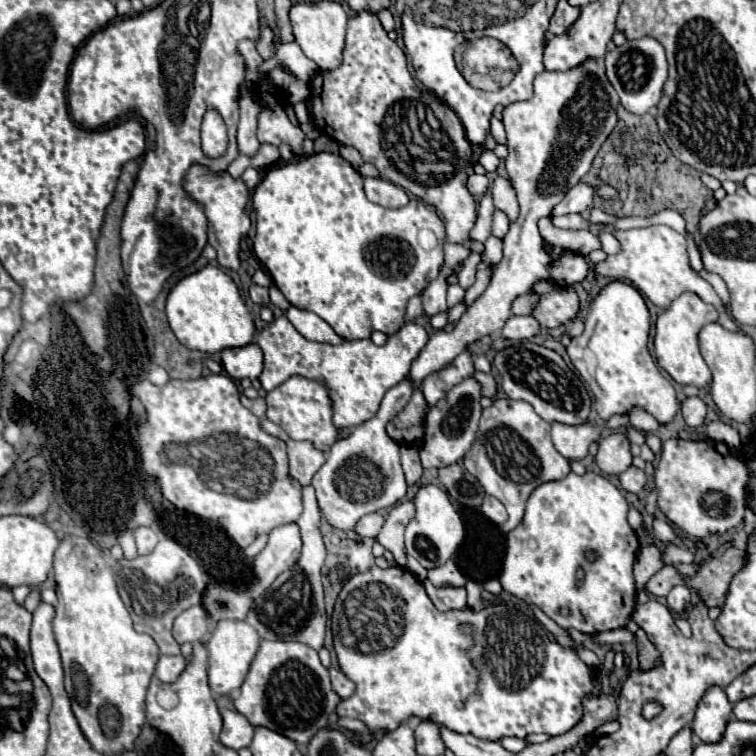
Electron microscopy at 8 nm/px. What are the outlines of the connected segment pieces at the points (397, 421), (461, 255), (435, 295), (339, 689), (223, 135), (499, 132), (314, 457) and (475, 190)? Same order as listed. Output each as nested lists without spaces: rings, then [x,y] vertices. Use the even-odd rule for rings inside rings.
[[[417,388],[413,390],[411,400],[407,406],[397,412],[393,420],[387,422],[387,434],[389,438],[397,440],[401,446],[411,446],[413,444],[413,432],[421,432],[421,444],[425,436],[425,416],[427,416],[427,402],[423,392]]]
[[[445,244],[445,262],[441,268],[457,268],[467,256],[469,248],[459,248],[459,244]]]
[[[439,272],[439,276],[423,290],[423,308],[425,308],[425,314],[427,316],[435,316],[439,312],[445,312],[447,310],[447,304],[445,304],[445,294],[447,294],[447,272]]]
[[[331,668],[329,674],[331,674],[333,692],[337,692],[341,698],[347,698],[347,696],[351,696],[355,692],[355,684],[347,676],[343,676],[343,672],[339,672],[337,668]]]
[[[209,108],[203,116],[201,148],[203,154],[209,158],[221,158],[227,152],[227,128],[215,108]]]
[[[493,118],[493,120],[491,120],[491,134],[493,134],[493,138],[495,138],[495,142],[497,142],[497,144],[503,144],[503,146],[507,146],[505,128],[503,128],[501,120],[497,120],[497,118]]]
[[[287,442],[287,454],[289,454],[289,476],[295,478],[301,486],[309,486],[313,474],[323,466],[325,454],[317,448],[311,448],[307,442]]]
[[[471,174],[467,180],[467,188],[473,196],[483,196],[489,188],[489,180],[487,176],[479,176],[479,174]]]

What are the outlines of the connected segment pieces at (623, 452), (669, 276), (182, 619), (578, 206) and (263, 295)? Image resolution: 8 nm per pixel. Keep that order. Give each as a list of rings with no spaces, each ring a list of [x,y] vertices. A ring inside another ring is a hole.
[[[611,434],[599,440],[599,452],[595,456],[595,462],[601,472],[609,476],[619,476],[631,466],[629,440],[623,434]]]
[[[649,226],[641,230],[613,230],[613,236],[619,240],[621,250],[617,254],[609,254],[603,262],[597,262],[593,266],[595,278],[609,278],[609,280],[621,280],[629,282],[633,288],[637,288],[645,298],[649,298],[659,308],[669,308],[671,302],[683,294],[683,292],[695,292],[703,302],[715,306],[719,312],[719,324],[731,332],[746,333],[723,308],[721,298],[713,290],[709,282],[705,282],[699,272],[695,272],[687,258],[687,246],[685,236],[675,232],[669,226]]]
[[[197,604],[195,608],[189,608],[187,612],[183,612],[175,618],[173,638],[179,644],[185,644],[185,642],[197,644],[203,640],[203,636],[207,632],[209,632],[209,620],[207,620],[207,612],[201,604]]]
[[[577,184],[571,188],[565,198],[551,210],[551,216],[563,216],[563,214],[581,214],[585,212],[595,200],[595,188],[589,184]]]
[[[253,284],[249,288],[249,294],[251,294],[251,300],[253,302],[257,302],[257,304],[269,304],[269,292],[267,292],[267,288]]]

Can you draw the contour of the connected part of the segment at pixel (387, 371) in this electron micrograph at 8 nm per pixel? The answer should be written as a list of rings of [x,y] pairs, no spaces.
[[[279,316],[267,324],[255,340],[265,358],[265,368],[259,376],[263,389],[269,392],[293,374],[325,382],[333,400],[333,422],[339,430],[347,432],[351,426],[359,426],[377,414],[385,392],[409,374],[411,362],[419,356],[429,336],[419,324],[407,322],[397,334],[389,336],[383,346],[375,346],[371,340],[341,342],[333,346],[303,338],[287,316]]]

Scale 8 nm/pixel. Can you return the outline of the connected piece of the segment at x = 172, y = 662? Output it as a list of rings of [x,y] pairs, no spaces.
[[[161,656],[157,662],[157,668],[155,668],[155,676],[161,682],[171,684],[181,676],[183,670],[185,670],[185,658],[183,656]]]

